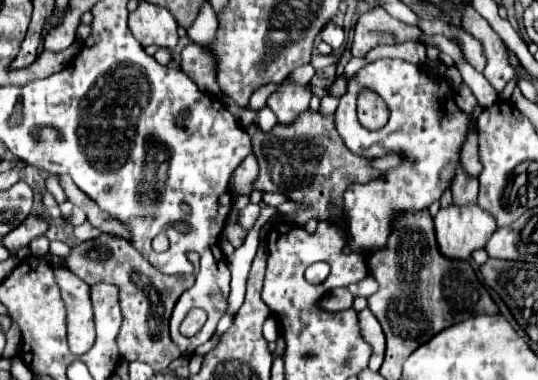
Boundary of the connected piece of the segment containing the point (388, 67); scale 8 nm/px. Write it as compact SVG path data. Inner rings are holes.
M380 58L360 68L348 80L346 94L340 96L340 104L334 112L334 126L348 150L358 156L380 158L394 152L404 160L396 168L386 170L380 178L366 184L354 182L344 192L348 246L356 254L368 254L386 246L398 216L428 210L430 204L440 200L450 188L456 166L460 164L462 144L468 132L476 128L476 120L456 106L448 80L430 80L418 64L400 58ZM360 90L374 90L386 102L390 120L384 128L372 132L360 126L356 118L356 98Z

